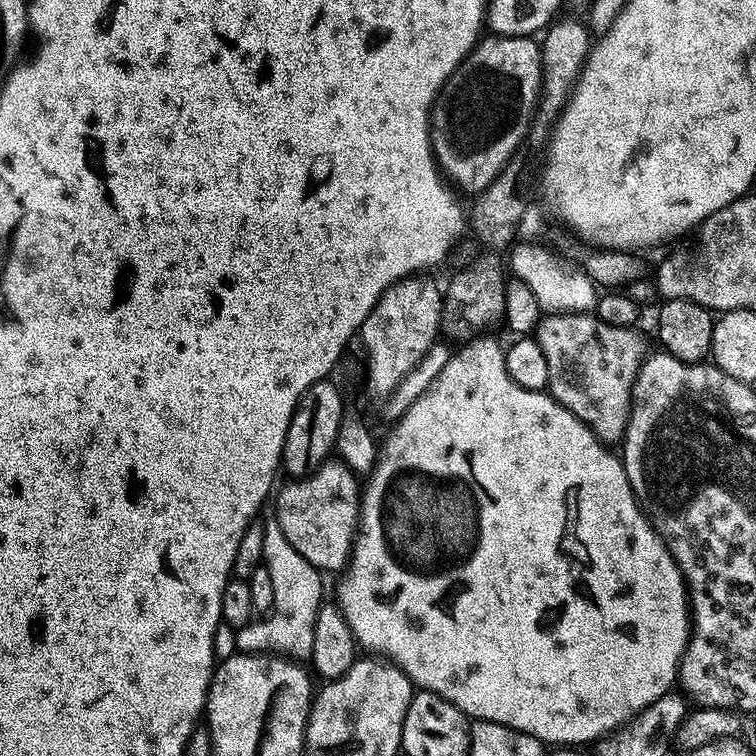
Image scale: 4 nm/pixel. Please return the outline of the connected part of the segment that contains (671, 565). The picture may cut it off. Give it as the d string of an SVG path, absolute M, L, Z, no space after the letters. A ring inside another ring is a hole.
M492 338L469 340L463 346L457 347L460 349L457 352L453 351L449 355L446 366L442 366L442 374L438 374L438 378L434 378L434 382L430 382L430 386L424 391L422 398L418 398L418 402L414 402L414 406L410 406L410 410L406 410L406 414L391 425L392 433L385 438L384 444L382 440L379 445L378 455L370 469L370 475L367 477L367 479L369 478L368 485L365 483L362 488L358 527L346 567L339 577L339 579L341 578L340 585L336 588L334 600L340 613L346 618L356 643L361 649L369 648L372 651L369 653L375 654L387 663L401 668L405 676L412 681L417 689L438 694L472 720L489 720L490 722L505 724L514 730L538 738L540 743L545 746L551 746L551 744L586 744L588 742L590 744L615 733L621 725L635 717L632 716L635 712L640 712L643 708L650 707L655 700L662 699L671 690L672 684L674 688L678 680L680 659L684 657L684 649L687 648L690 639L688 590L684 583L684 575L680 573L680 567L674 562L670 550L652 528L652 524L640 508L640 503L636 501L635 494L632 493L623 459L617 453L616 457L612 453L615 451L611 447L601 444L597 436L573 412L566 410L547 391L531 392L522 386L518 386L518 382L514 382L506 370L505 349L502 344L500 348L498 341L488 339Z

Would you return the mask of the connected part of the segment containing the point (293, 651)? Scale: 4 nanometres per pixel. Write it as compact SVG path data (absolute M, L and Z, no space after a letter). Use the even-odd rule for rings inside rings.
M274 516L268 517L264 524L260 552L273 583L273 611L261 619L264 621L237 629L236 649L242 654L277 654L296 660L307 659L313 650L314 622L323 601L321 573L286 542Z

